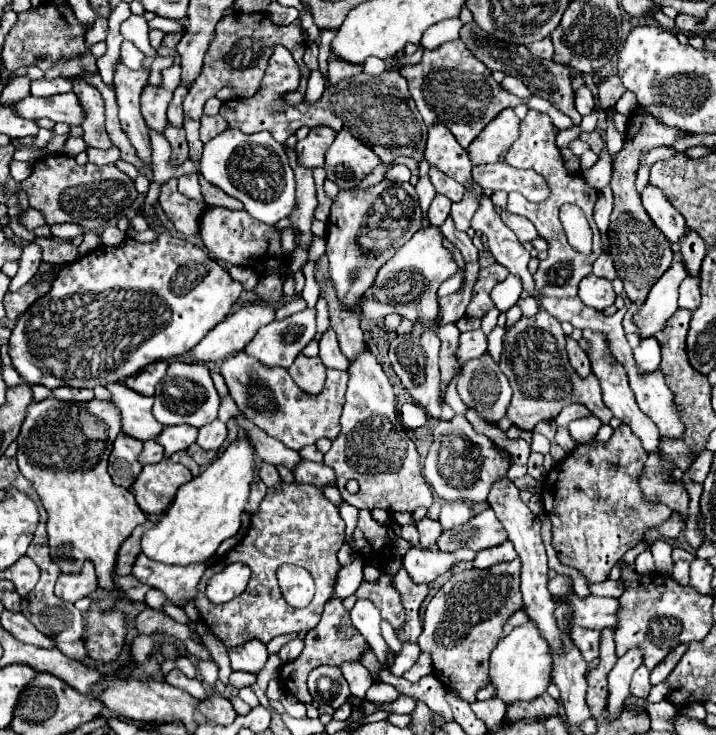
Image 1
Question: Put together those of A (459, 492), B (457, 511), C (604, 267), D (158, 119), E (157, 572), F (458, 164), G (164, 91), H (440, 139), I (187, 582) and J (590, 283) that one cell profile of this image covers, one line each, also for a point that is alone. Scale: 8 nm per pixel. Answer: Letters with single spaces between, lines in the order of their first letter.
A
B
C
D G
E I
F H
J

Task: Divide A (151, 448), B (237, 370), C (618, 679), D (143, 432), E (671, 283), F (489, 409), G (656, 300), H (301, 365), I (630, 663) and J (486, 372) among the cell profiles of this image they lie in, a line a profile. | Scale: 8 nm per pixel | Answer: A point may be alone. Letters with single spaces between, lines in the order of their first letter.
A
B
C I
D
E G
F J
H

